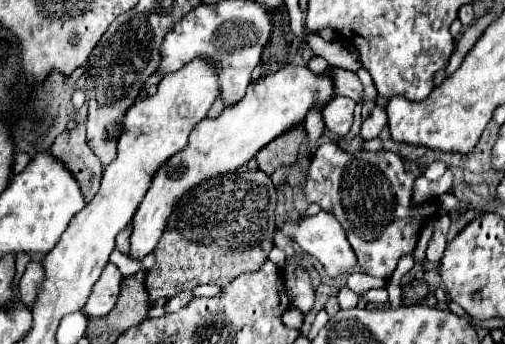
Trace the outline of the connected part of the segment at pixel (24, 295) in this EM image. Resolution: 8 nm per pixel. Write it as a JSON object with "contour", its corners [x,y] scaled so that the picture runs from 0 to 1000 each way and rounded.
{"contour":[[[57,759],[50,788],[46,788],[46,805],[38,811],[38,863],[46,869],[46,881],[57,904],[69,887],[69,869],[77,858],[77,834],[85,823],[85,805],[89,805],[85,770],[73,765],[73,759]]]}

